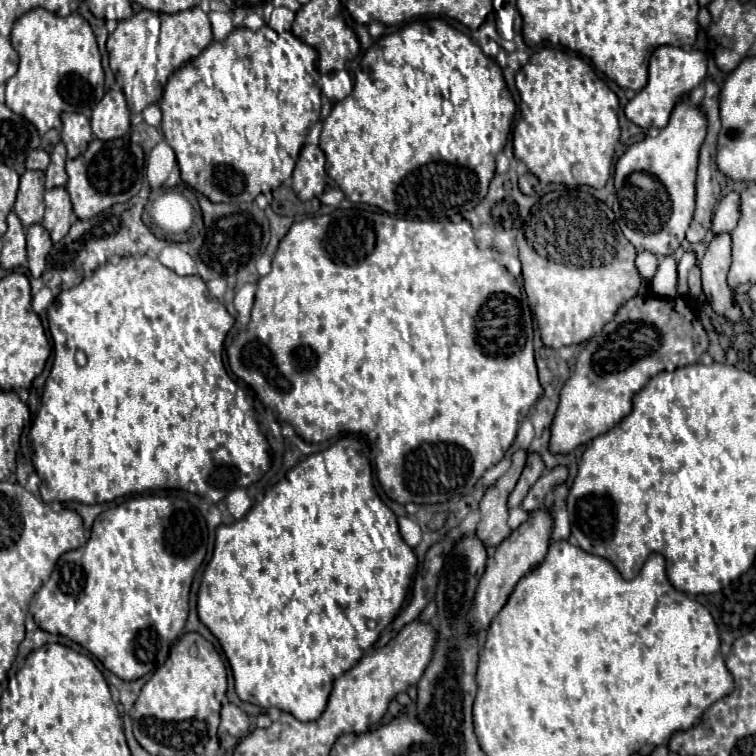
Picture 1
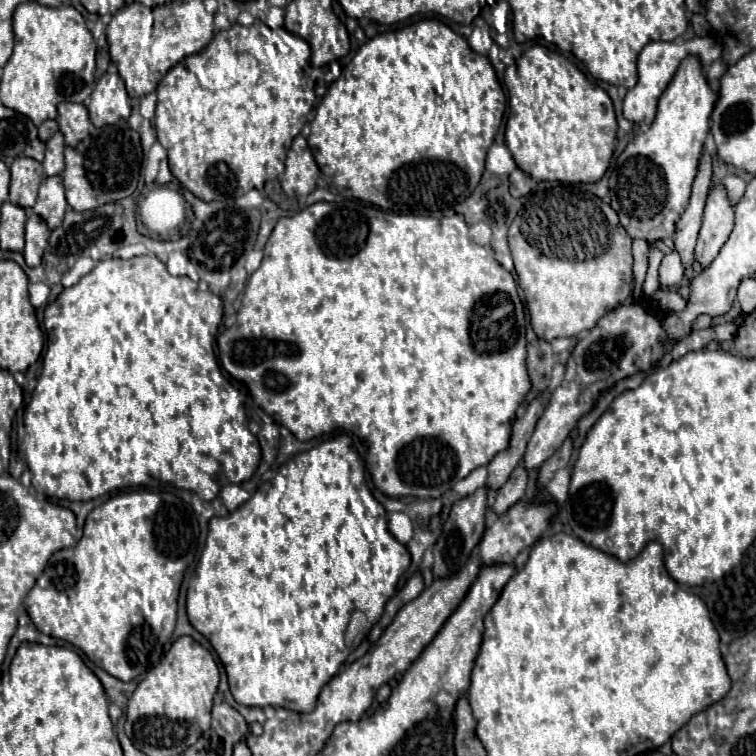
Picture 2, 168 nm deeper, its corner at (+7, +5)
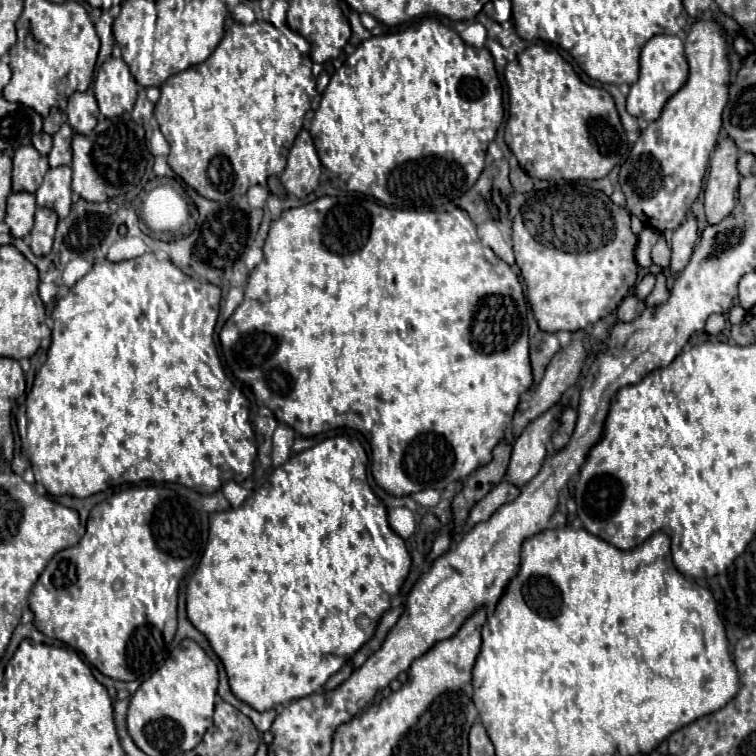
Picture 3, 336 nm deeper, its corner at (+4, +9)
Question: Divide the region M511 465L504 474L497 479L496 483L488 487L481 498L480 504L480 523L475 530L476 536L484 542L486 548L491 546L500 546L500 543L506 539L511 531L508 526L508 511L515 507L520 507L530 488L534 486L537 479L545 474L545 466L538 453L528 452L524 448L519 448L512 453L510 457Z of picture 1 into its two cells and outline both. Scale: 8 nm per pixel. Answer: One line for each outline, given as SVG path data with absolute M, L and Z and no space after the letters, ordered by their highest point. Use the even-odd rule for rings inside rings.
M524 448L516 449L510 457L509 469L487 488L479 502L481 518L475 532L486 548L500 546L511 533L508 526L508 497L522 474L528 454Z
M529 452L522 474L518 478L512 493L508 497L507 507L514 509L520 507L530 488L534 486L537 479L545 474L545 466L538 453Z

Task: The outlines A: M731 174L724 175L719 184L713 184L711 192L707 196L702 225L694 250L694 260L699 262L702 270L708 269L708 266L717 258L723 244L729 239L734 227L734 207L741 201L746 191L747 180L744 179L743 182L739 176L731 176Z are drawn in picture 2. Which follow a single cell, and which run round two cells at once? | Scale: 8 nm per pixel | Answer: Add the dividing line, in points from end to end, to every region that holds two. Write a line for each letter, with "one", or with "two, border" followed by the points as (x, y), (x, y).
A: two, border (719, 184), (724, 188), (728, 203), (733, 207)

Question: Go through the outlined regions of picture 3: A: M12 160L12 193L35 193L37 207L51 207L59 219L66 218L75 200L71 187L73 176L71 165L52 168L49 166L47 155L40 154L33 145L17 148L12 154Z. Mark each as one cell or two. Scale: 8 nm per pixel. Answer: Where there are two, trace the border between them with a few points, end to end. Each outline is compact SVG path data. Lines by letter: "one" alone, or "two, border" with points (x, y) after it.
A: two, border (51, 167), (44, 174), (35, 192)

